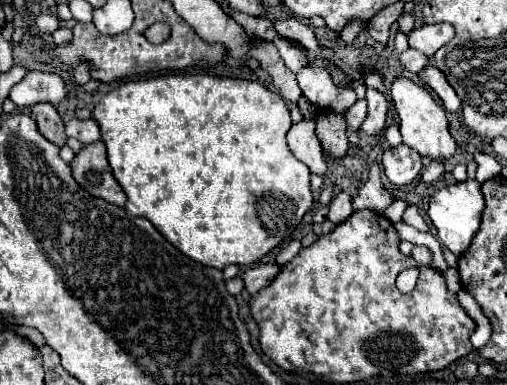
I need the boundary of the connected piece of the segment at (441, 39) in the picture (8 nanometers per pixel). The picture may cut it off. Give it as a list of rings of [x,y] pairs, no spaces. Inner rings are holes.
[[[449,23],[421,25],[409,33],[409,45],[425,55],[435,55],[437,49],[447,45],[455,35],[455,29]]]

